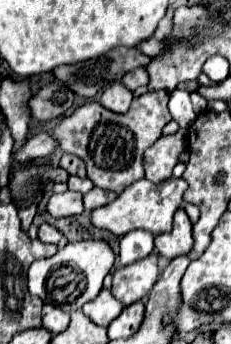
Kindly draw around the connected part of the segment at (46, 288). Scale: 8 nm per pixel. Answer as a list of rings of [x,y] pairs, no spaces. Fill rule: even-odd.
[[[86,238],[78,242],[68,242],[52,258],[38,260],[28,270],[28,290],[32,296],[38,296],[42,302],[60,306],[64,312],[74,312],[82,308],[84,302],[96,298],[102,290],[104,276],[114,266],[116,254],[108,242],[100,238]]]

